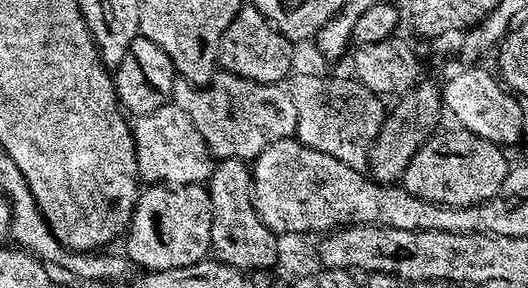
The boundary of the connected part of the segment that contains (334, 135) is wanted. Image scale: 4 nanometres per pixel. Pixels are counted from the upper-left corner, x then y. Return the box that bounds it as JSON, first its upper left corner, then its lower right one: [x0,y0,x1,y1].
[287,75,387,168]

